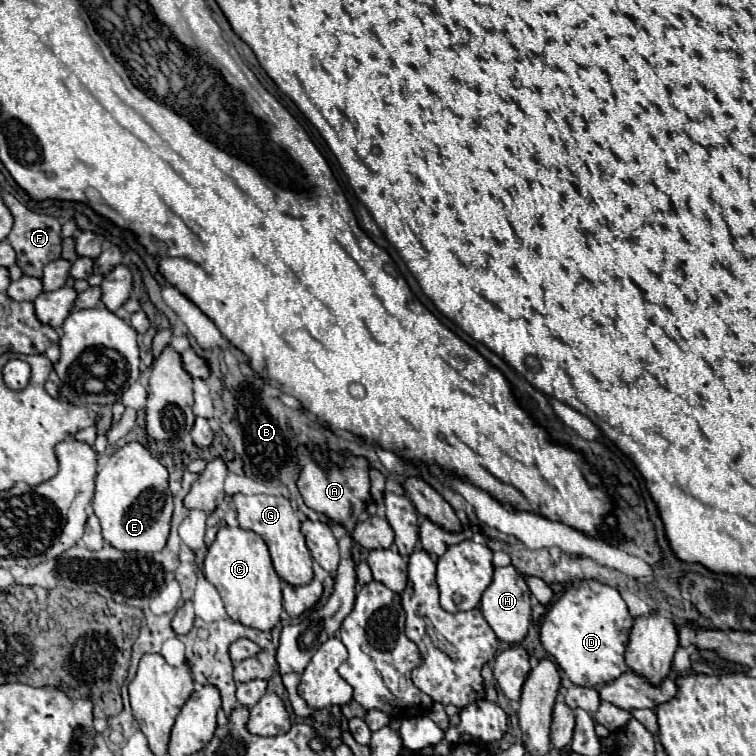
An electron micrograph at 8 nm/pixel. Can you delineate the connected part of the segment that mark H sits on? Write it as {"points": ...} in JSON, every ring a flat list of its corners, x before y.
{"points":[[512,565,496,567,494,569,494,581,484,591,480,609,482,609,488,625,492,627,492,631,496,633,496,637,500,641,520,643,526,637,528,627,530,627,530,589,528,589,524,577]]}

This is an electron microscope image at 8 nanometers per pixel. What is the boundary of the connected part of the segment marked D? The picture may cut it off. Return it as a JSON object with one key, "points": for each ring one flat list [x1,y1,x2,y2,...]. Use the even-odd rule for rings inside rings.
{"points":[[576,581,542,617,540,643,574,685,596,687,610,683,628,671,624,651,632,621,616,587,600,581]]}

